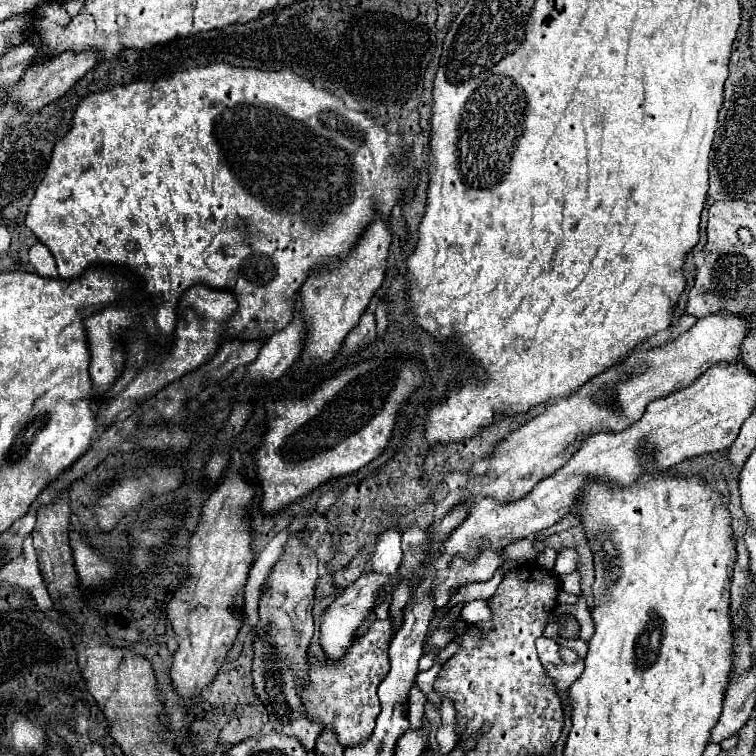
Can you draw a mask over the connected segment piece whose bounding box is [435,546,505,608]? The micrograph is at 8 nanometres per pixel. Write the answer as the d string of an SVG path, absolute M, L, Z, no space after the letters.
M483 546L473 560L463 560L461 556L453 556L453 560L447 564L447 568L437 572L435 578L435 606L443 608L453 588L465 586L467 582L487 582L493 578L495 570L505 562L505 556L501 550L489 550Z

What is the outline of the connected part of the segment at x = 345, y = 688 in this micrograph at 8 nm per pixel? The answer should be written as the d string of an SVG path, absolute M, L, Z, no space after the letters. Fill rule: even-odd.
M393 618L375 620L363 636L353 636L351 646L345 656L331 660L323 656L321 660L309 662L307 686L299 688L297 694L305 706L307 718L323 726L323 732L337 734L337 740L343 748L357 746L363 740L369 740L375 728L375 718L379 714L377 686L387 676L387 646L395 634Z

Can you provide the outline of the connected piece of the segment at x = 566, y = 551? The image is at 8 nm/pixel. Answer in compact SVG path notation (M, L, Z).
M561 548L555 561L554 570L557 574L570 574L576 570L579 552L575 548Z

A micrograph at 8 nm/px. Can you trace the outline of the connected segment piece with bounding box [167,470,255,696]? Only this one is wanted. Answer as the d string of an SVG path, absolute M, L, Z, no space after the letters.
M227 472L223 484L205 502L203 520L189 542L191 576L177 588L167 606L169 620L179 638L171 678L175 690L183 696L193 696L211 682L221 660L227 660L227 652L243 624L243 588L253 562L251 528L245 522L245 516L253 494L253 486L249 486L237 472Z

